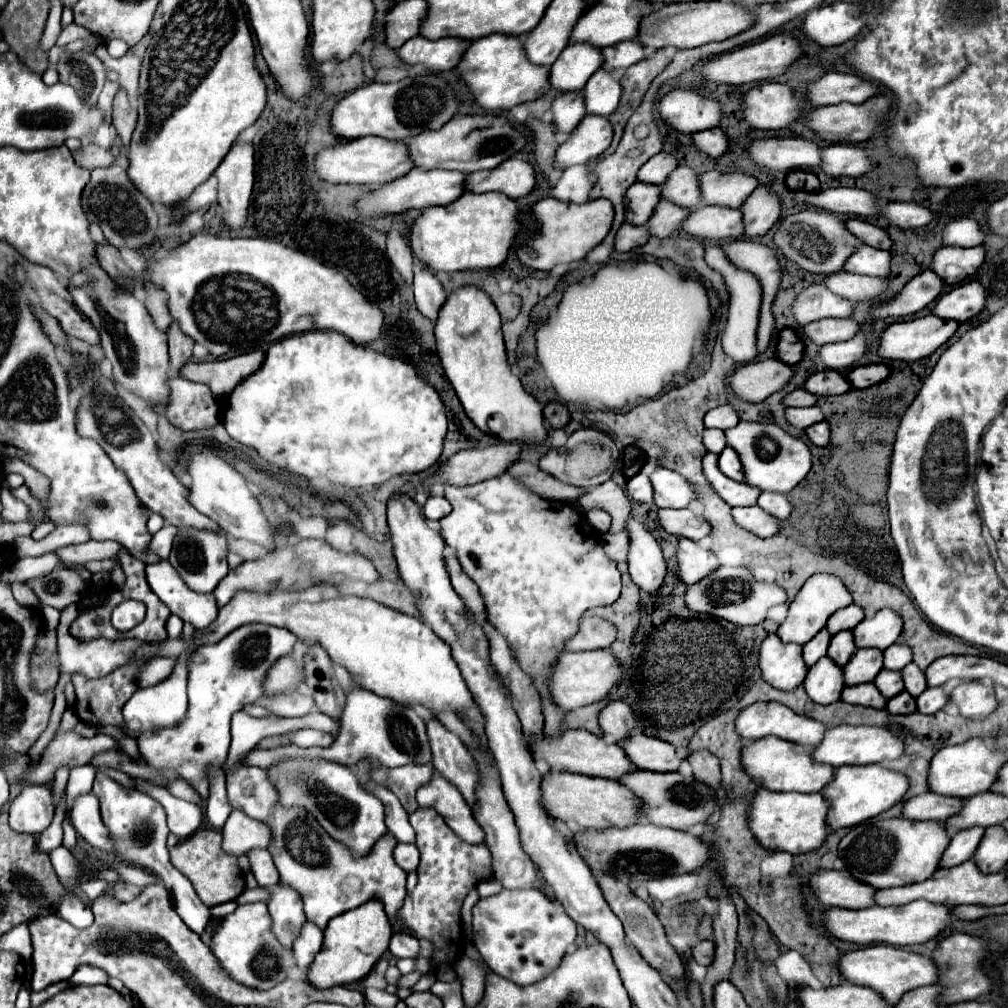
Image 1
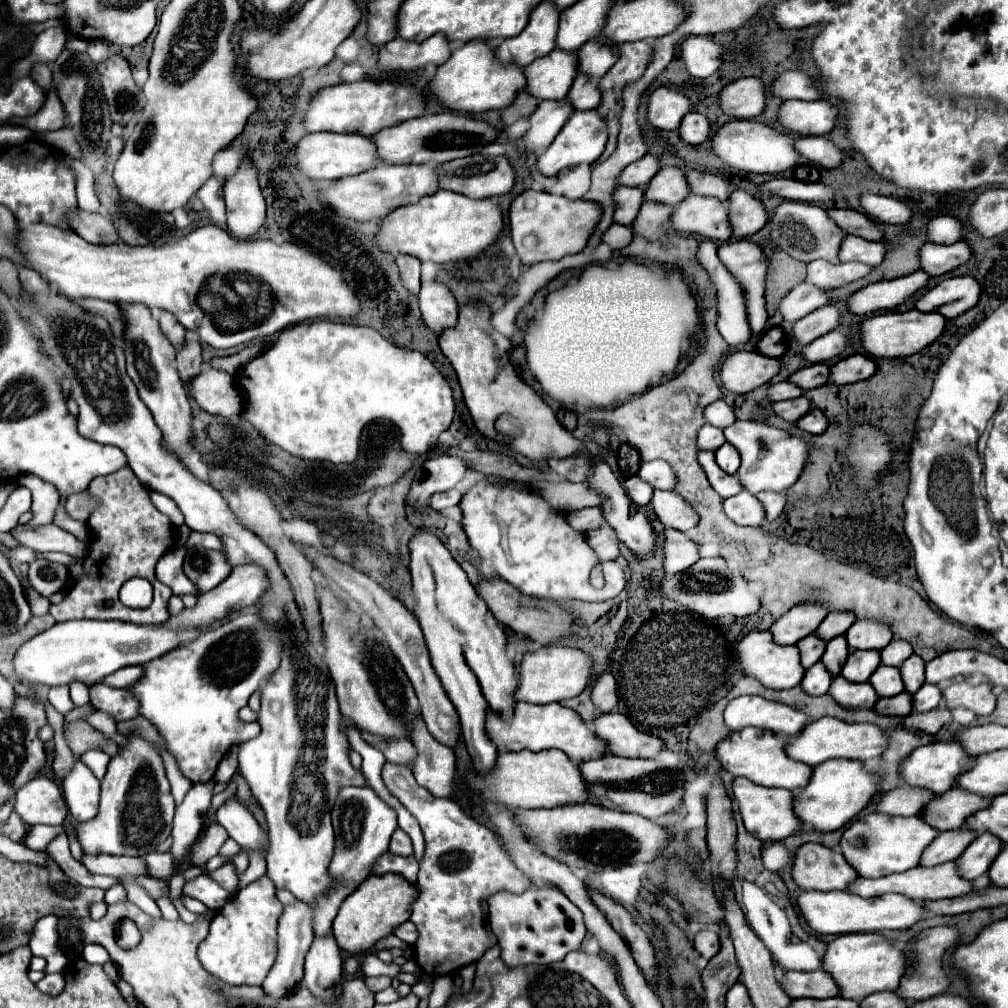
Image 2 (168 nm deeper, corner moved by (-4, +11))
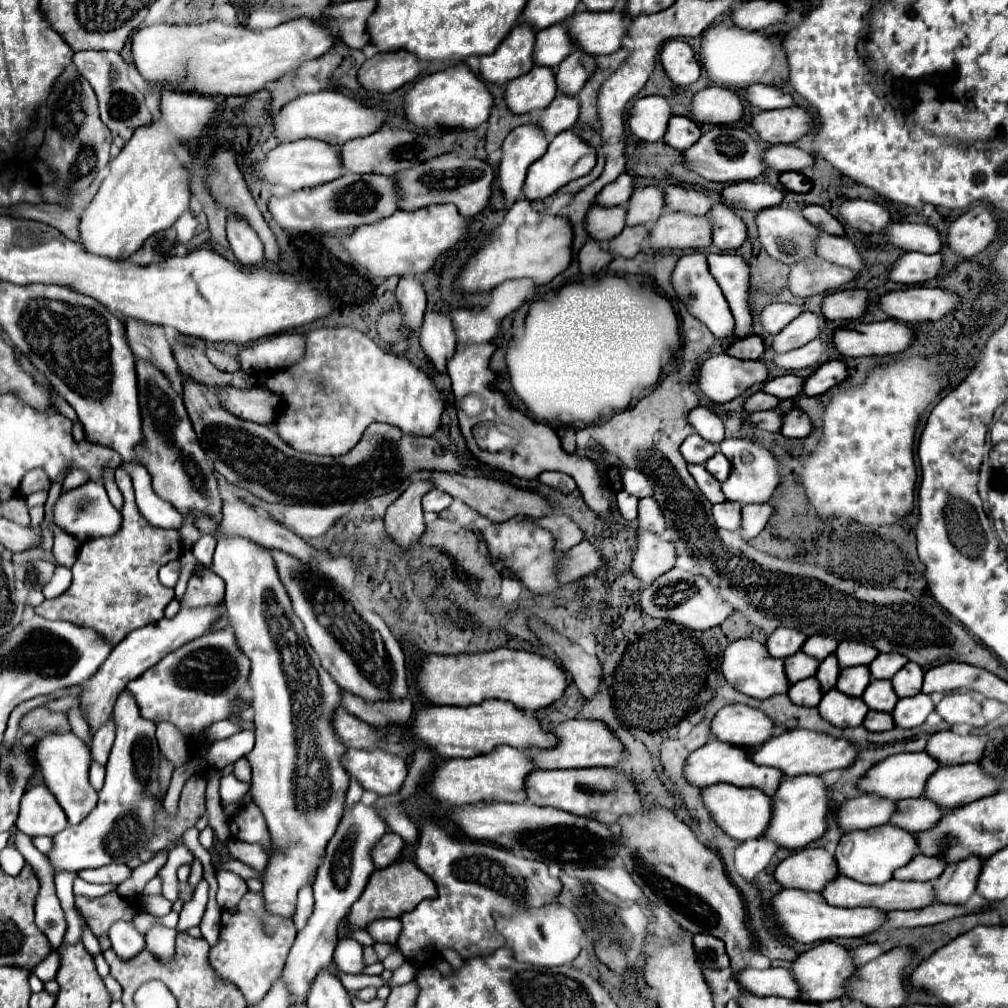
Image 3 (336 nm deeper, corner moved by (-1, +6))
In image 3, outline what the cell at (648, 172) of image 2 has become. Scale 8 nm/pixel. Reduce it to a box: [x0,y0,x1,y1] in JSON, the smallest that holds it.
[595,174,633,206]

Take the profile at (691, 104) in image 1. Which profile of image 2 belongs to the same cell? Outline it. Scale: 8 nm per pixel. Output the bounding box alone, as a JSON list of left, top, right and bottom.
[648,87,696,129]

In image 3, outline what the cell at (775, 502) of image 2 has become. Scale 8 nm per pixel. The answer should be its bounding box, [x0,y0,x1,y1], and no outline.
[741,504,773,540]

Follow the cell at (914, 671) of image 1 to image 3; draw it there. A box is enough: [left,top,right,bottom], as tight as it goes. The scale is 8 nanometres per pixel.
[891,662,923,698]

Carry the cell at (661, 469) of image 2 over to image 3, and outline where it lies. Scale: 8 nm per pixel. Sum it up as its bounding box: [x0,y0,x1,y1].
[623,470,653,498]

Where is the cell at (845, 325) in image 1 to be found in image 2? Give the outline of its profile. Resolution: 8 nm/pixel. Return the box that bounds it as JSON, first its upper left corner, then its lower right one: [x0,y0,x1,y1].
[792,305,842,345]

